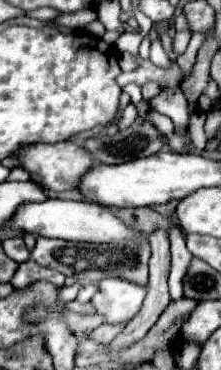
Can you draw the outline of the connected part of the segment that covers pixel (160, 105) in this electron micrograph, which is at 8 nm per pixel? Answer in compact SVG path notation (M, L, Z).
M162 87L162 91L154 99L150 99L150 107L168 115L176 127L188 127L190 111L180 87Z

